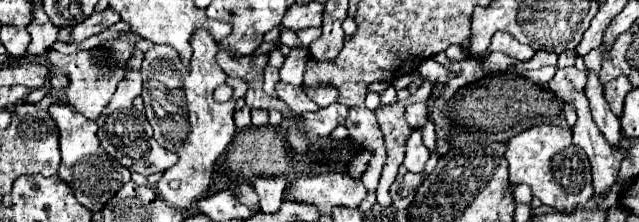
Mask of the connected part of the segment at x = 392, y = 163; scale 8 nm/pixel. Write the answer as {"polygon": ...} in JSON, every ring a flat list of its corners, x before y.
{"polygon":[[425,82,407,100,399,100,393,106,379,104,379,108,375,110,379,128,381,128,383,138,385,138,385,148,387,148,387,160,385,160,383,174,381,174,379,185,376,189,377,202,381,206,391,206,393,203,389,188,393,180,397,178,397,168,403,164,403,156,405,156,403,144,407,142,407,136,413,132,409,128,409,124,405,122,405,108,409,104,415,104,415,102,425,102,427,96,429,96,427,90,431,92,431,84,429,82]]}

